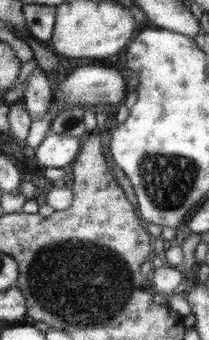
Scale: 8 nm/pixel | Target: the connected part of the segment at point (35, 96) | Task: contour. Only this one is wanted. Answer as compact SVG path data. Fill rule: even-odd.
M37 64L33 73L26 79L25 93L23 93L22 101L25 110L31 115L31 119L41 118L52 103L54 88L46 72Z

